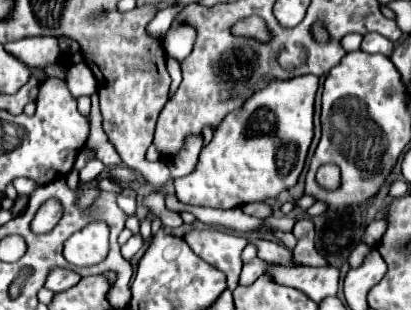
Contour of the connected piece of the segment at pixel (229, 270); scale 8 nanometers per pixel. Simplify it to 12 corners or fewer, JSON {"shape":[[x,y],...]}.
{"shape":[[193,227],[189,247],[239,285],[245,237]]}

